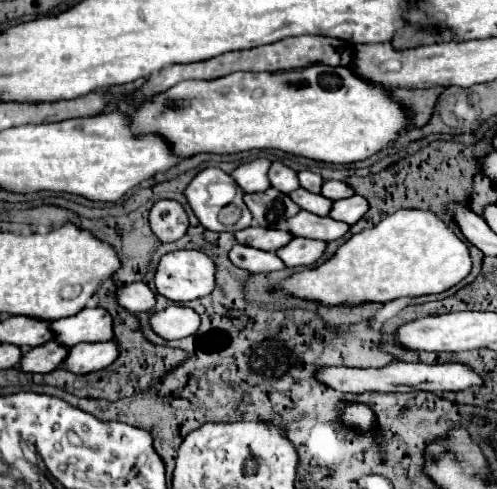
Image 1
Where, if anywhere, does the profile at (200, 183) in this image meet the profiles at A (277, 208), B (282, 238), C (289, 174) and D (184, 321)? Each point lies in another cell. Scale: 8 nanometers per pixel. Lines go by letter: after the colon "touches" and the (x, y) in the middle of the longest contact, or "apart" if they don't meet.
A: touches (248, 208)
B: touches (244, 228)
C: apart
D: apart

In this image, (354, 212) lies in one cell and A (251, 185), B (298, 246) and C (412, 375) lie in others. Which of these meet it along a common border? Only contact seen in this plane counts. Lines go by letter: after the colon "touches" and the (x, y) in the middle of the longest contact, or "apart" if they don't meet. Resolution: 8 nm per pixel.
A: apart
B: apart
C: apart

